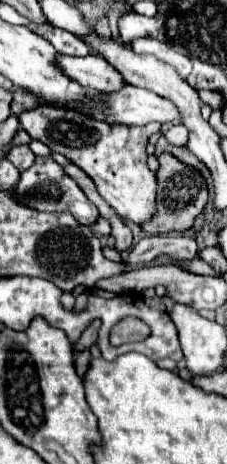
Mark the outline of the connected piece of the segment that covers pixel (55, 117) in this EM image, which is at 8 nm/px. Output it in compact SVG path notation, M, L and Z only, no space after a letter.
M40 103L36 109L18 115L20 125L32 139L42 141L52 151L66 155L74 165L86 171L98 187L102 199L126 221L142 225L156 213L156 173L148 169L148 137L160 131L158 123L148 125L110 125L106 121L94 121L82 113L66 107L54 107Z

